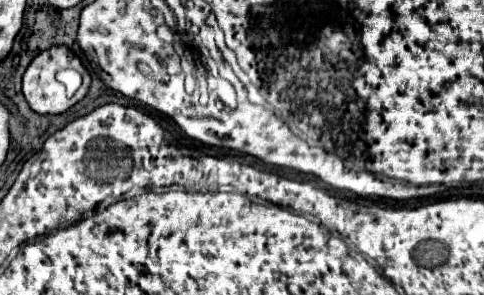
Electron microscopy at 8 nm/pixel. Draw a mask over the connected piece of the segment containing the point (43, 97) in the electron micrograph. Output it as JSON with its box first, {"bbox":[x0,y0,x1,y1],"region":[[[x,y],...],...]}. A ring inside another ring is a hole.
{"bbox":[22,45,90,115],"region":[[[52,45],[50,49],[44,49],[42,53],[38,53],[38,55],[32,59],[32,63],[28,65],[28,69],[26,69],[26,73],[24,73],[24,79],[22,79],[22,93],[24,93],[26,101],[28,101],[28,105],[32,107],[32,111],[36,111],[36,113],[40,113],[40,115],[64,113],[66,109],[70,109],[74,103],[78,103],[78,101],[86,95],[88,87],[90,87],[90,73],[88,73],[86,67],[82,65],[80,57],[78,57],[70,47],[66,47],[66,45]],[[66,67],[78,69],[78,71],[82,73],[82,77],[84,77],[84,83],[82,83],[82,87],[78,89],[78,93],[76,93],[74,97],[68,97],[68,95],[64,93],[64,85],[56,81],[56,73],[62,71],[62,69],[66,69]]]}

